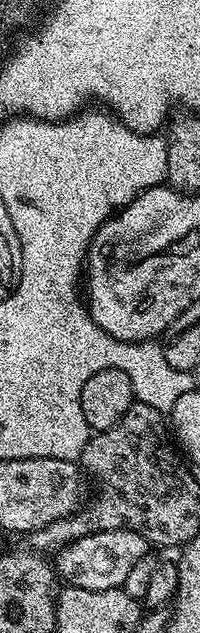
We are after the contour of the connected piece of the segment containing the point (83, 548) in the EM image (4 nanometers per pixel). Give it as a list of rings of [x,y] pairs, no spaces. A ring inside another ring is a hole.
[[[122,527],[112,531],[94,531],[92,535],[75,539],[58,548],[53,555],[53,566],[64,584],[81,589],[113,589],[123,586],[133,565],[137,565],[137,561],[141,561],[147,554],[147,539],[141,537],[141,533],[133,533]]]

